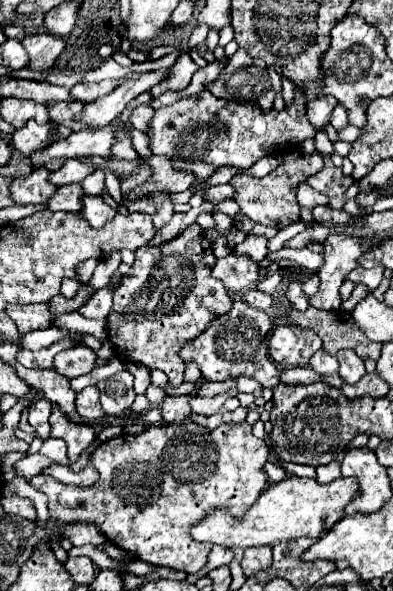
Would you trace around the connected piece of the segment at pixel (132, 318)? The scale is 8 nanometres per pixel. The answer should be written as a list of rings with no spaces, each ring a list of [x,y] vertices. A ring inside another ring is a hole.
[[[192,224],[176,240],[170,240],[170,244],[138,248],[132,274],[124,276],[120,286],[114,290],[114,306],[108,314],[108,338],[116,346],[118,358],[124,362],[138,362],[148,368],[162,370],[172,386],[184,382],[184,362],[178,356],[180,348],[188,340],[196,338],[208,326],[210,320],[214,320],[220,314],[226,314],[232,304],[228,290],[220,284],[220,280],[210,276],[216,256],[212,254],[210,242],[200,240],[200,234],[202,228],[198,224]]]

